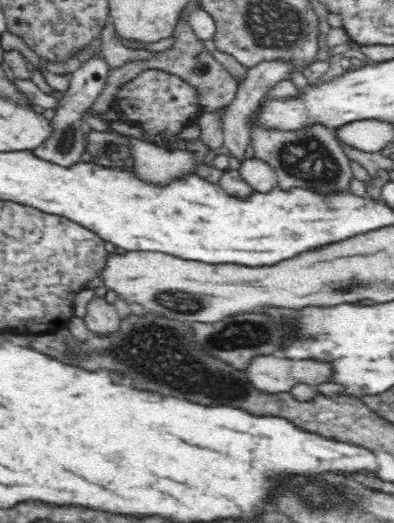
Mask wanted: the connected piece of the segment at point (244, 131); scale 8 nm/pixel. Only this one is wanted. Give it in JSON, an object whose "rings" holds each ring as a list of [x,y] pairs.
{"rings":[[[275,59],[275,61],[265,61],[258,63],[255,67],[249,68],[247,78],[238,87],[237,97],[233,99],[233,103],[229,104],[221,115],[221,129],[224,135],[224,145],[229,149],[230,155],[243,160],[245,149],[249,147],[252,138],[250,123],[248,119],[250,115],[259,107],[261,99],[264,99],[267,87],[273,87],[277,81],[289,80],[292,74],[297,72],[296,65],[292,59]]]}

